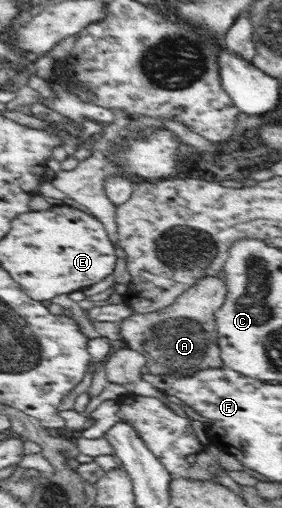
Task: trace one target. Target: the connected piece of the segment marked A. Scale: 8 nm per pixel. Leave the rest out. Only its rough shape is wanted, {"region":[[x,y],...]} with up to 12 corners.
{"region":[[198,279],[172,306],[120,323],[148,374],[222,368],[215,314],[228,295]]}

